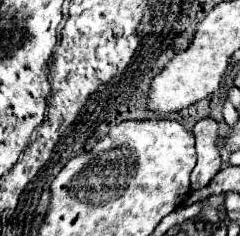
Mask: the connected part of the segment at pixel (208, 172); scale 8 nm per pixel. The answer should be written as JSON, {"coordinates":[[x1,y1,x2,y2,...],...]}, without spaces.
{"coordinates":[[201,118,193,134,197,138,197,166,191,172,191,190,205,188,211,178,221,170,221,148,219,148,219,122,213,118]]}

